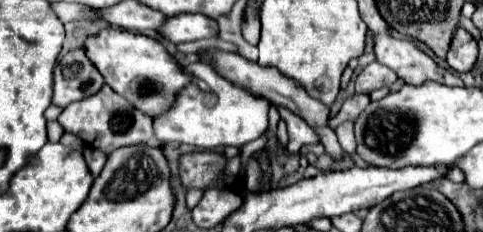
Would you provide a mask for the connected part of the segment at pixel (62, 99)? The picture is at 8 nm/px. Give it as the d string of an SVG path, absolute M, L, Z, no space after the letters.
M74 49L66 53L58 67L54 69L54 97L52 103L58 107L66 107L74 101L82 101L90 95L96 95L104 85L104 77L92 61L88 59L84 49Z

